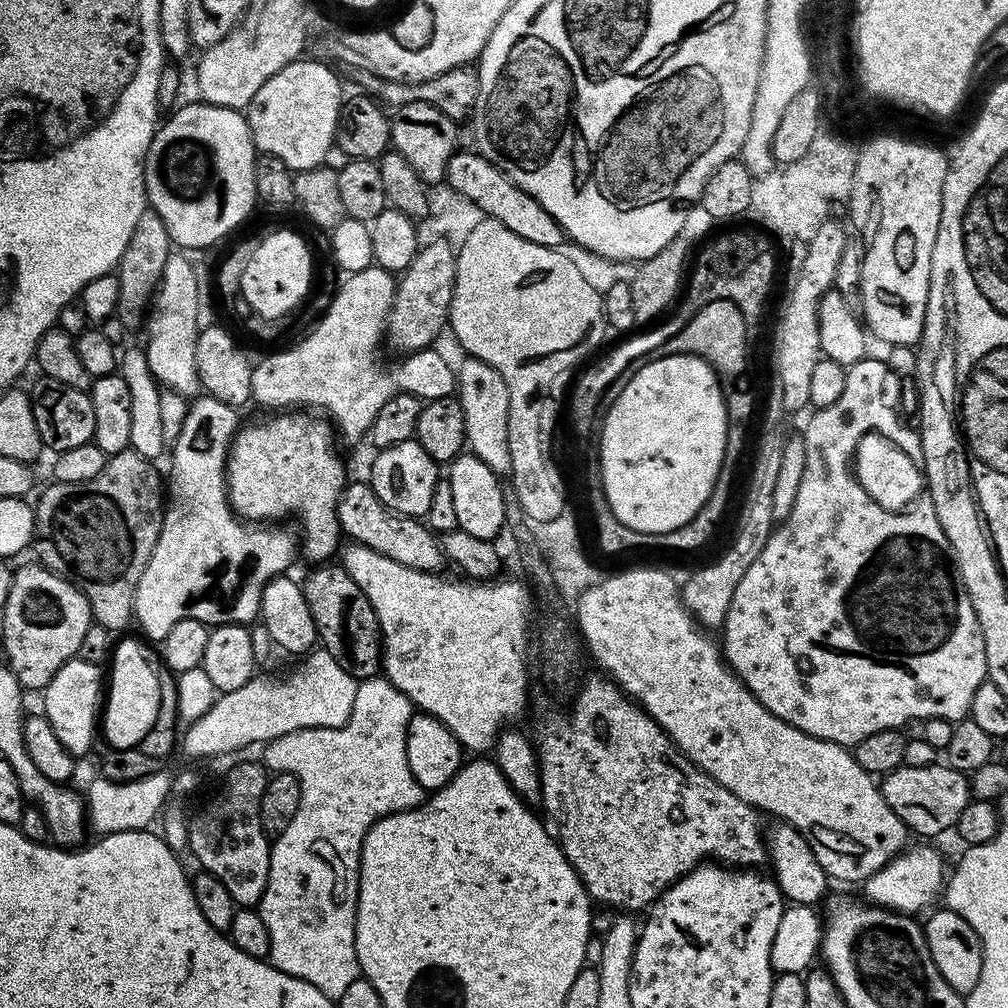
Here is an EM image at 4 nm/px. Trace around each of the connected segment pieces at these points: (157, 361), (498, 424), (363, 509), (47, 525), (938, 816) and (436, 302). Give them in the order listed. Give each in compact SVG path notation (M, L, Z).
M173 252L166 260L160 283L148 310L150 316L148 318L147 315L146 318L148 344L145 343L144 349L157 383L185 398L192 398L201 391L196 368L196 342L199 336L197 320L202 295L199 292L197 267L185 256L185 253Z
M466 359L458 373L458 399L466 414L466 444L471 455L486 462L486 466L490 466L490 470L497 474L511 473L512 463L508 445L510 398L502 374L498 374L498 370L494 370L494 366L486 362Z
M349 483L337 502L335 513L337 525L347 539L349 536L349 541L366 546L414 570L436 574L443 569L440 567L445 567L446 559L438 543L437 533L415 516L400 516L394 510L390 510L376 497L371 483Z
M129 446L126 450L108 457L98 478L90 478L90 482L77 484L49 483L50 486L41 494L40 501L34 504L35 559L55 576L63 576L66 580L75 581L76 572L80 572L78 590L84 595L93 621L106 626L113 634L120 634L128 623L133 623L138 582L162 534L166 484L162 479L162 472L156 467L153 461L147 460Z
M937 762L931 764L930 766L910 766L909 764L904 764L903 766L896 768L893 772L889 772L887 776L883 777L879 781L880 786L880 793L884 796L884 800L890 806L890 810L894 810L894 814L898 814L898 818L901 822L903 822L905 829L909 833L917 832L920 835L920 838L928 838L924 836L940 836L943 832L950 833L957 827L959 819L962 815L962 810L965 810L966 806L969 804L970 801L970 780L965 773L959 772L958 770L954 770L953 768L948 767L947 763L944 762Z
M439 238L423 245L417 252L414 262L399 277L396 285L396 298L388 315L386 344L397 348L400 354L411 354L431 349L439 332L449 323L452 295L456 285L456 253L458 248L448 239Z

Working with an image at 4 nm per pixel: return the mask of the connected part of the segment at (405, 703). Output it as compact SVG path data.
M377 674L371 680L359 681L353 712L350 714L349 720L340 728L294 730L293 733L282 734L281 737L270 740L266 744L266 748L269 749L268 760L266 759L267 767L272 770L295 772L300 779L298 810L294 810L294 818L290 818L290 826L286 826L286 830L282 830L282 834L271 841L270 874L266 882L266 890L258 905L262 922L266 922L266 930L270 930L270 962L278 970L282 970L294 978L302 978L302 982L310 982L310 986L322 990L322 994L326 994L334 1001L339 1001L340 995L347 990L350 982L354 982L361 975L358 954L356 953L356 897L358 895L357 873L360 870L360 851L364 845L364 835L384 816L417 808L426 799L426 790L414 778L406 754L408 723L412 721L413 715L414 706L408 701L406 694L399 692L383 675Z

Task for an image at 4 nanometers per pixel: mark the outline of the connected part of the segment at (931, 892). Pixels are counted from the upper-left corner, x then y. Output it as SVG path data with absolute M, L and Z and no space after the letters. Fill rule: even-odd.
M920 842L917 848L911 848L911 846L905 847L899 856L895 856L889 864L882 866L882 870L878 870L870 879L863 881L863 899L873 906L891 908L893 912L920 914L916 912L922 911L921 913L923 913L925 909L929 907L927 904L930 903L939 892L941 895L942 889L946 884L946 868L944 872L944 860L940 857L939 850L936 848L927 848L924 844L927 843Z

